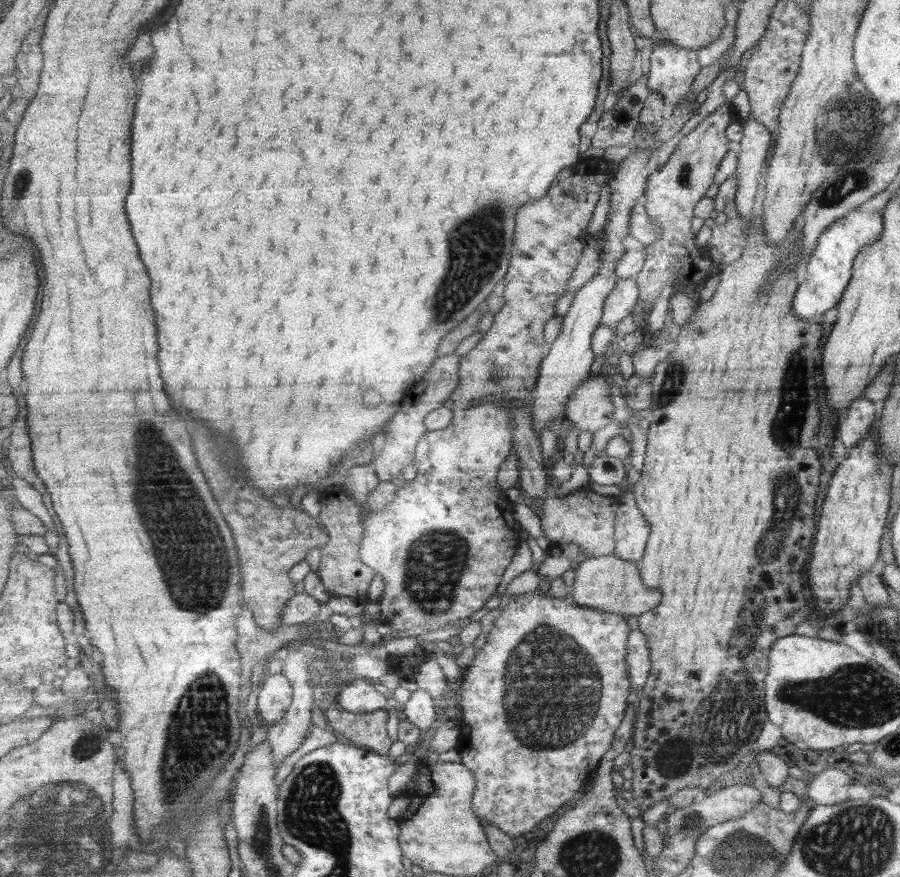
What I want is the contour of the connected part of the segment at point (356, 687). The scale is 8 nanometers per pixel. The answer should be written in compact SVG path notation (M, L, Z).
M352 677L352 681L349 685L345 686L339 695L339 701L342 706L350 712L356 713L372 713L378 710L384 710L391 706L392 701L384 696L376 686L374 682L364 677Z

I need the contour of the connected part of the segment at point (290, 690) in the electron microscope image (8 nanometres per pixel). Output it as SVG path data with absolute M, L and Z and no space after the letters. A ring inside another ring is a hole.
M284 671L277 675L267 674L260 689L258 713L262 716L263 726L274 726L285 720L295 697L293 682Z

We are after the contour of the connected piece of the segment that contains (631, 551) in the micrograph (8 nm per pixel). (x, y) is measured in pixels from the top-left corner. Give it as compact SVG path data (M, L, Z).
M624 491L620 500L615 554L624 560L642 562L652 536L652 525L640 510L633 491Z

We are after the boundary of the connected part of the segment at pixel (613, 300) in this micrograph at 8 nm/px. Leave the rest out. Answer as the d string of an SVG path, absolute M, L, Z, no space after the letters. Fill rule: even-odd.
M620 279L616 290L606 302L603 324L618 332L620 322L626 320L641 300L640 286L636 279Z

